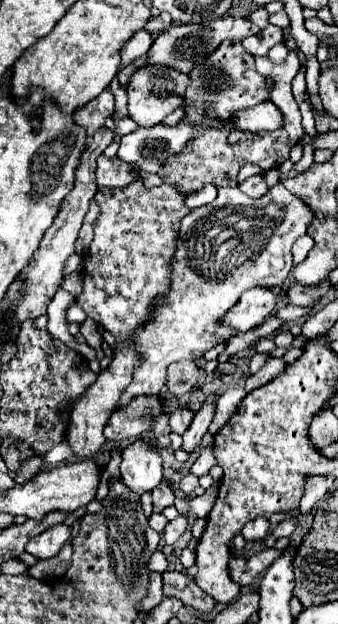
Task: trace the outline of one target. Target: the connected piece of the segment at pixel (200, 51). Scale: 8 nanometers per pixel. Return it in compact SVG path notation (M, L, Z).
M224 16L224 18L216 18L216 20L210 20L210 22L202 22L202 24L184 24L184 26L172 26L168 30L164 30L152 44L152 48L148 50L146 54L146 60L144 56L138 58L134 64L126 66L124 70L120 70L118 78L120 78L120 84L126 86L128 78L132 76L134 68L138 66L144 66L144 64L170 64L170 68L176 68L184 74L190 72L190 68L194 68L196 64L200 64L200 60L204 60L204 56L208 56L210 52L216 50L216 46L224 40L224 38L236 38L236 40L244 40L246 36L252 36L252 34L258 34L260 28L254 26L248 18L230 18L230 16Z

